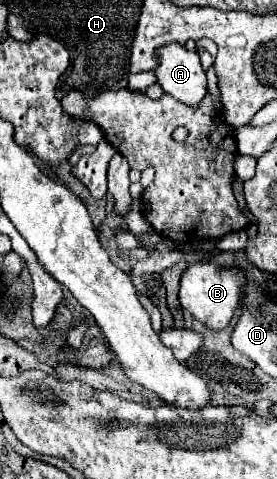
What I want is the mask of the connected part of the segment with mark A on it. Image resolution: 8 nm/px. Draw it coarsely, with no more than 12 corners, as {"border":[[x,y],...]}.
{"border":[[163,45],[153,73],[161,89],[185,105],[207,93],[199,55]]}

